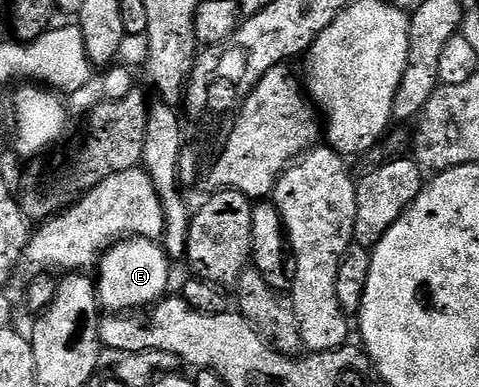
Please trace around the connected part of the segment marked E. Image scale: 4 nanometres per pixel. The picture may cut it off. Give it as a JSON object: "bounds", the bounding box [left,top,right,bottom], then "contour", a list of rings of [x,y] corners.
{"bounds":[97,236,172,312],"contour":[[[128,236],[114,243],[97,263],[100,307],[107,312],[130,312],[154,306],[170,291],[167,289],[171,286],[171,266],[172,259],[158,241]]]}

